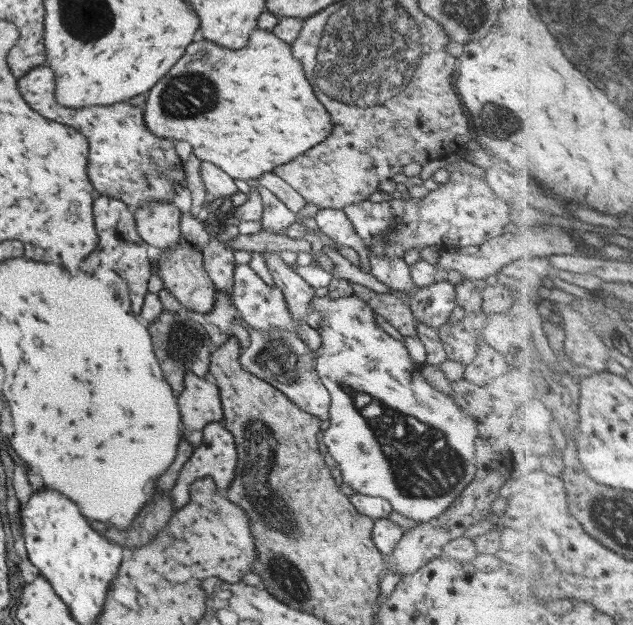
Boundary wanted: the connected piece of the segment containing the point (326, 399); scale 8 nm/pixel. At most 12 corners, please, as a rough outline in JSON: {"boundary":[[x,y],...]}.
{"boundary":[[295,328],[258,331],[242,367],[302,411],[329,419],[331,395]]}

